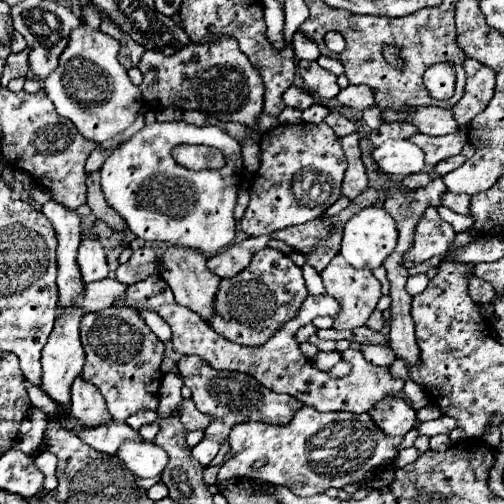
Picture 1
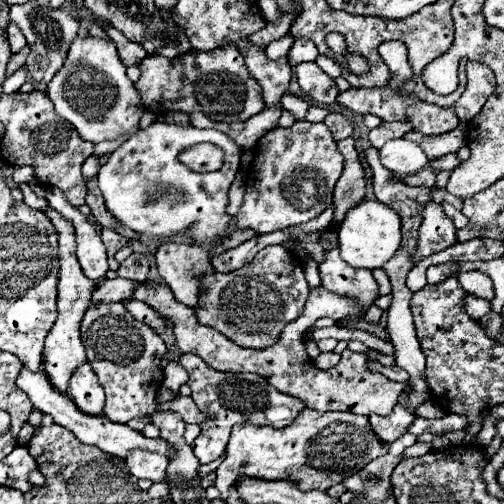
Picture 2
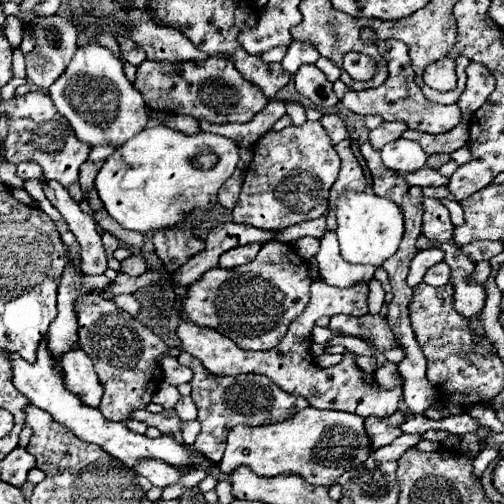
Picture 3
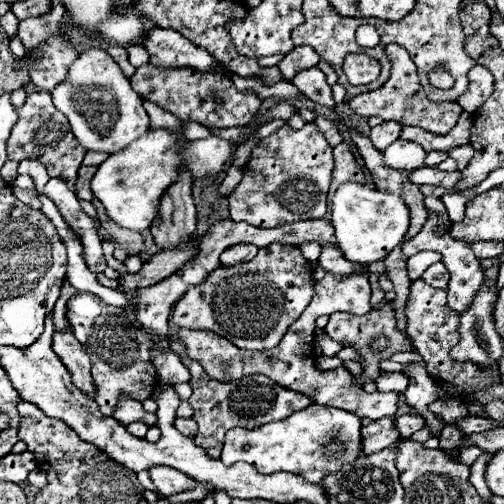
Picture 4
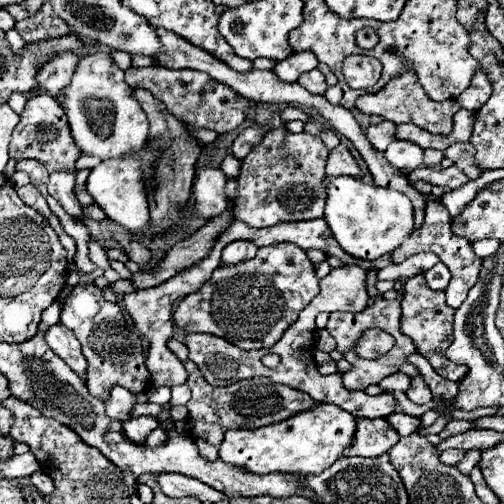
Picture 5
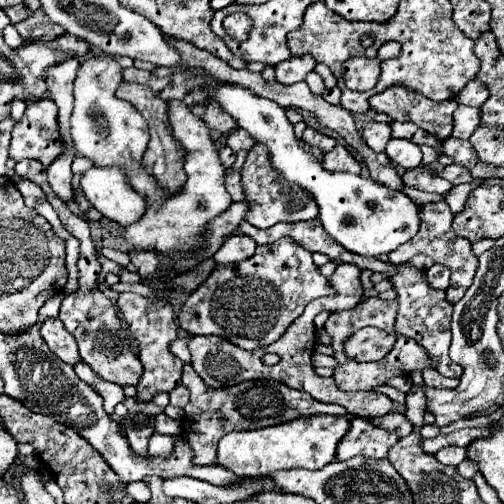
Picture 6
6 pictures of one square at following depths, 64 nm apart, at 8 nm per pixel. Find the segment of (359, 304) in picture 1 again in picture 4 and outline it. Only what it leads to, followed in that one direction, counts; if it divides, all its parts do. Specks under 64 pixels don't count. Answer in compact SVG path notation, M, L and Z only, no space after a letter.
M324 246L322 254L318 258L318 264L324 270L328 270L332 274L338 274L338 276L346 276L346 274L352 274L352 272L364 272L364 270L368 270L366 266L356 266L356 264L344 260L342 252L336 246Z

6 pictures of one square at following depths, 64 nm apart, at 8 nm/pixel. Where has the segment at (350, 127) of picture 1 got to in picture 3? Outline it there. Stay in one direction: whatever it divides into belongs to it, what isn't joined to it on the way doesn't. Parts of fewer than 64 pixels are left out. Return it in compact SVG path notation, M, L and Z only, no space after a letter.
M336 114L322 116L322 118L320 118L320 122L322 122L324 130L328 132L328 136L330 136L330 140L332 140L332 144L334 144L334 146L336 146L340 140L348 138L348 130L346 130L346 126L344 126L344 122L342 122L342 118L340 118L340 116L336 116Z

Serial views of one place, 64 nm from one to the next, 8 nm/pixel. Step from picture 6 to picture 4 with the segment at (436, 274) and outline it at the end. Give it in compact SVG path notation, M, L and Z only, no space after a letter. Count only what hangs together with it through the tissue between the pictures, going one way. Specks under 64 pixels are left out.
M436 262L422 274L422 280L426 280L432 288L446 288L450 274L442 262Z

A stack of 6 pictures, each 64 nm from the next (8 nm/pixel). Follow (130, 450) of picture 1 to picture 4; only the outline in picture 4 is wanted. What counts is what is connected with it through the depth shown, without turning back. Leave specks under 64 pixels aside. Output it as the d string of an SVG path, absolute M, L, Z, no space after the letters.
M150 468L148 470L154 486L166 496L174 496L174 494L180 494L180 492L186 492L186 490L194 490L198 482L194 482L192 478L184 476L182 472L174 470L174 468Z

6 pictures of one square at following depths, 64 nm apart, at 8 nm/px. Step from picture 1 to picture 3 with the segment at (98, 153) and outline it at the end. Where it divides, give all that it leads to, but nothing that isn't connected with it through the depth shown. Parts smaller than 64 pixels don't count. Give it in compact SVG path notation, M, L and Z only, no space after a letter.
M84 162L80 166L80 186L84 196L88 196L88 192L94 188L94 178L100 168L102 168L102 162Z

